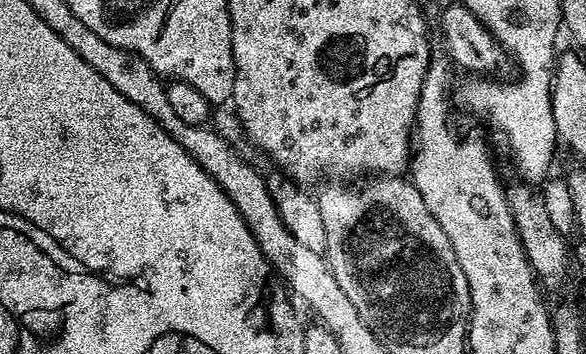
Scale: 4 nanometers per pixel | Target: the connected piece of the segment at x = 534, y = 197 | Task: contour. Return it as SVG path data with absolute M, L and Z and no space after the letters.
M521 178L515 181L515 184L505 185L506 201L512 210L512 222L516 222L516 231L522 248L541 287L547 293L550 291L556 299L562 300L570 288L570 248L566 245L567 237L560 230L556 230L548 210L544 210L541 191Z

